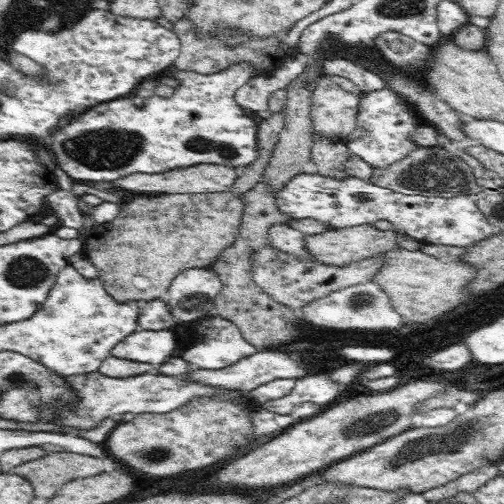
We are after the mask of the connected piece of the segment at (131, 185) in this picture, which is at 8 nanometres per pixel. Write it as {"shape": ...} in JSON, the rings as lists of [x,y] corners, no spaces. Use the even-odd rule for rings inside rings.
{"shape":[[[197,164],[192,167],[182,168],[181,170],[168,171],[165,174],[132,174],[124,176],[114,181],[115,186],[124,190],[136,192],[155,192],[156,194],[213,194],[213,192],[226,192],[234,186],[237,180],[238,170],[220,167],[212,164]]]}

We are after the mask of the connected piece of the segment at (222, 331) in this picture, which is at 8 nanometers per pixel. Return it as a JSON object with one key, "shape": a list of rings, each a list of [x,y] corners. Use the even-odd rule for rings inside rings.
{"shape":[[[215,314],[202,316],[192,323],[193,332],[196,334],[196,342],[183,350],[182,358],[187,364],[196,369],[219,369],[232,366],[240,359],[253,355],[257,349],[241,335],[240,329],[230,320]]]}

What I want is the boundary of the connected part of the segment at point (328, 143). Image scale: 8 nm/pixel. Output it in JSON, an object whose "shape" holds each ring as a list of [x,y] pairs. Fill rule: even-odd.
{"shape":[[[318,131],[311,132],[311,161],[316,165],[315,174],[338,181],[350,179],[346,165],[350,154],[346,141],[327,138]]]}

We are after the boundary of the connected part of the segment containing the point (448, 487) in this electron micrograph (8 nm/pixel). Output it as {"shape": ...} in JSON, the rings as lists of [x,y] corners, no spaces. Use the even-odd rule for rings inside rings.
{"shape":[[[489,464],[483,468],[474,469],[467,472],[462,476],[459,476],[456,480],[440,486],[440,488],[434,488],[424,492],[424,497],[430,501],[442,500],[454,496],[454,493],[466,491],[473,493],[477,488],[480,488],[481,484],[484,484],[487,480],[494,478],[499,474],[499,470],[496,465]]]}

